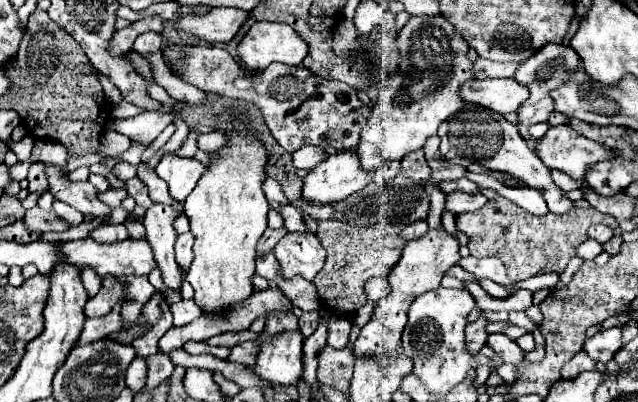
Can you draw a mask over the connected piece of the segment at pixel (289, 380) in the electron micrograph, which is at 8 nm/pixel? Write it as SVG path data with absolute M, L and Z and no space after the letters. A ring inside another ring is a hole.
M288 332L272 342L264 342L256 358L254 374L272 386L294 386L302 376L302 342L300 332Z

